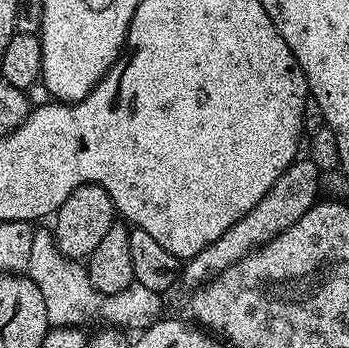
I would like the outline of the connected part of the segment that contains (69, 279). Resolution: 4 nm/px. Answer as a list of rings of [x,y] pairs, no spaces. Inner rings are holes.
[[[34,228],[34,243],[30,250],[30,263],[26,275],[42,291],[42,300],[46,303],[46,319],[49,326],[66,327],[67,325],[85,324],[84,317],[92,321],[104,321],[110,327],[121,330],[149,329],[154,322],[161,320],[161,294],[150,291],[150,287],[142,287],[142,283],[133,281],[126,291],[117,293],[99,293],[90,283],[87,264],[64,256],[56,243],[56,234],[51,228]]]

